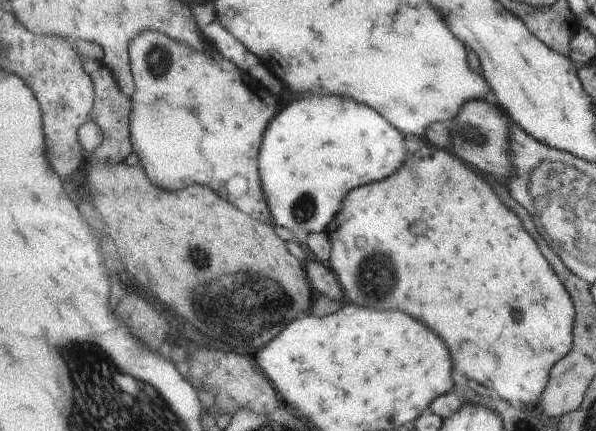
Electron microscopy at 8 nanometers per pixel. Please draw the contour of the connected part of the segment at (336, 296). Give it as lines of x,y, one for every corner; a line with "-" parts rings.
317,258
306,260
306,268
310,275
310,282
317,292
336,302
346,302
345,292
340,288
338,276
330,269
329,265
322,263

